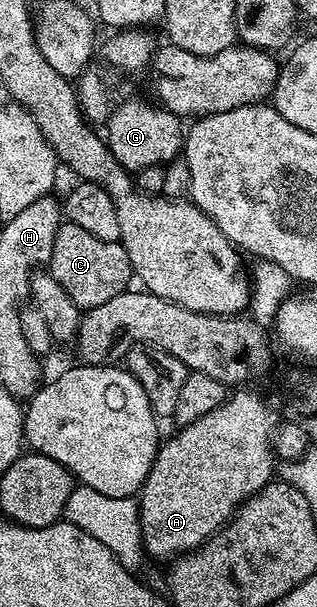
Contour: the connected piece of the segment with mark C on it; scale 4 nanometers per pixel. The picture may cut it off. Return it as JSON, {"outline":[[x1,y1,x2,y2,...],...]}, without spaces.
{"outline":[[68,221,60,225,53,240,49,273,83,312,105,304,105,300,113,300,113,296,122,294,133,282,131,261,122,242,97,240,93,232,85,232,85,228]]}

